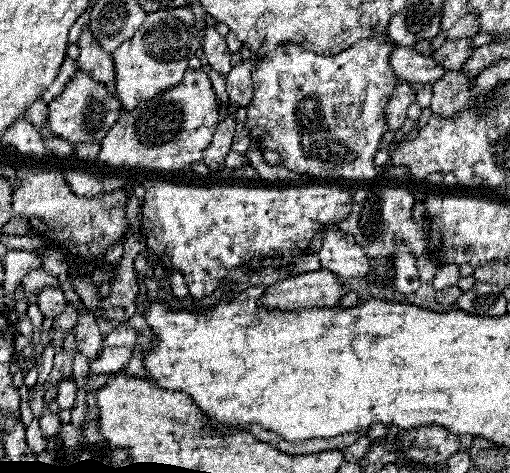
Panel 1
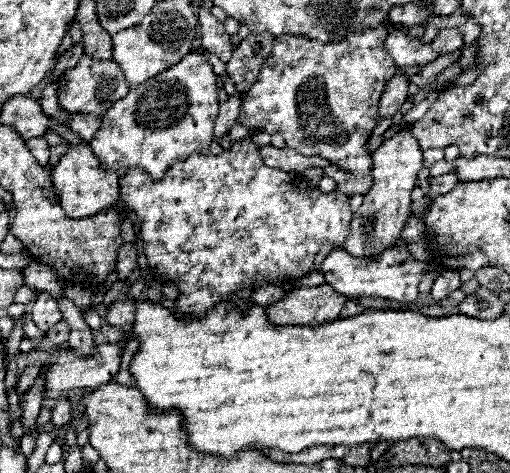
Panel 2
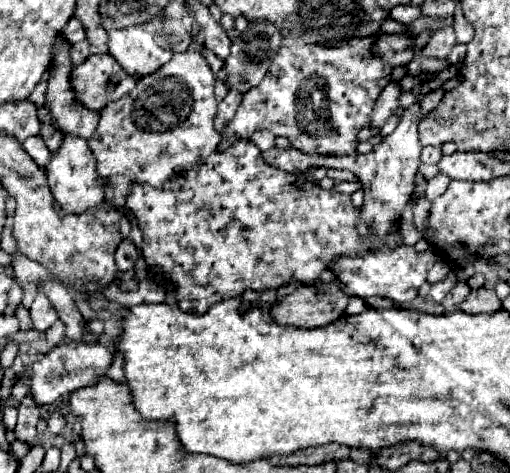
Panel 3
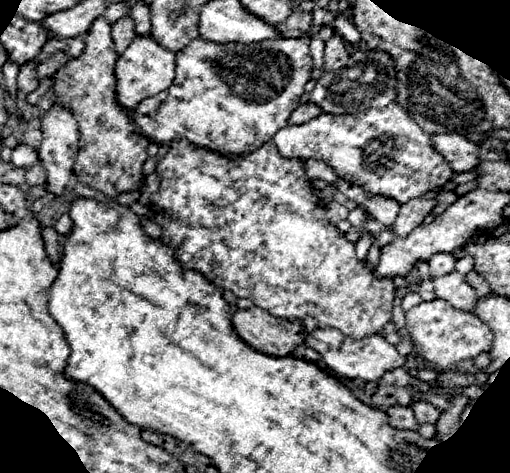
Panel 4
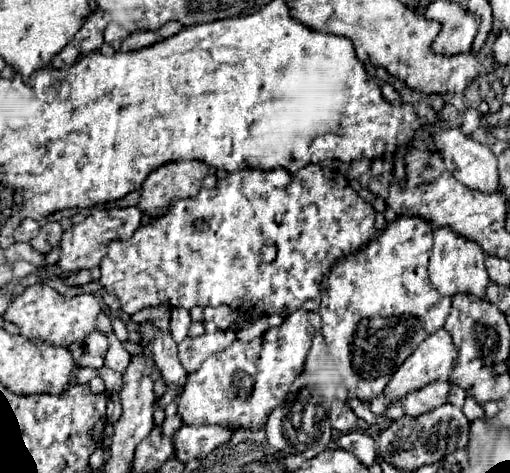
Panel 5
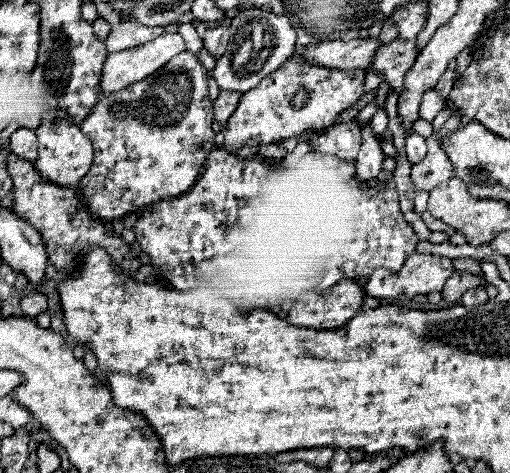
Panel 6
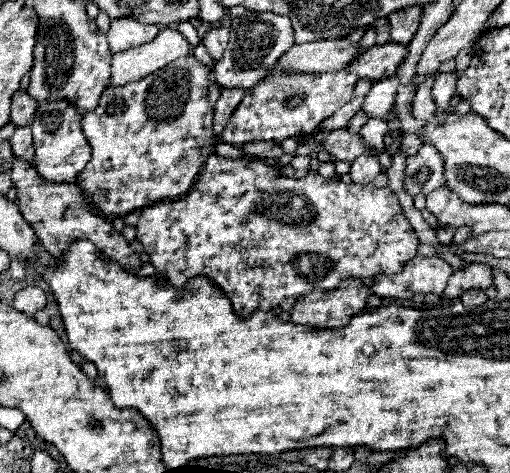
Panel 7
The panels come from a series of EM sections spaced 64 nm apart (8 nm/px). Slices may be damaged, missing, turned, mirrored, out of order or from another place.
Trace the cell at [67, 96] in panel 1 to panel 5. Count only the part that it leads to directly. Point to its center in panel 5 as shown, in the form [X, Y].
[432, 361]

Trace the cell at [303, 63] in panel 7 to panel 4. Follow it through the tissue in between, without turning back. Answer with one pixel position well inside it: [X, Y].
[461, 153]

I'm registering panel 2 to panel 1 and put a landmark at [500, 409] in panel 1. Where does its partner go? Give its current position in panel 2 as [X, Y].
[499, 418]

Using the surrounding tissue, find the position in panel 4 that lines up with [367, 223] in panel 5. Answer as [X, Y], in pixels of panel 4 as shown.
[172, 160]

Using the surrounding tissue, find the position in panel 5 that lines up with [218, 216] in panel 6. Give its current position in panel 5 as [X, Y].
[296, 247]

